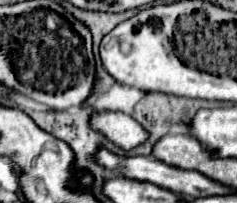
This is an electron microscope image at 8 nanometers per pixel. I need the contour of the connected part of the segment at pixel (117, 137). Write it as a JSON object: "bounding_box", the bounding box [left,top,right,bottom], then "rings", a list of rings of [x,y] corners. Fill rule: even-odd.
{"bounding_box":[90,110,150,152],"rings":[[[110,110],[94,112],[94,116],[90,116],[90,128],[106,136],[110,142],[126,152],[144,144],[150,136],[130,114]]]}

